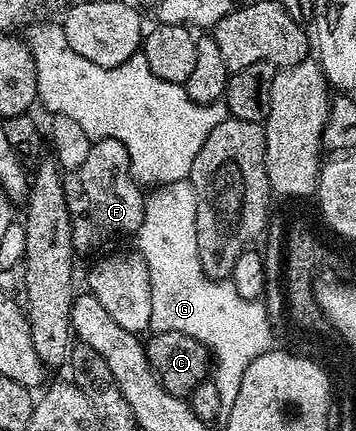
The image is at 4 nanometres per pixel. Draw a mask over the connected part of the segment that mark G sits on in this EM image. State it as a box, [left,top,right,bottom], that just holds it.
[136,181,271,408]

